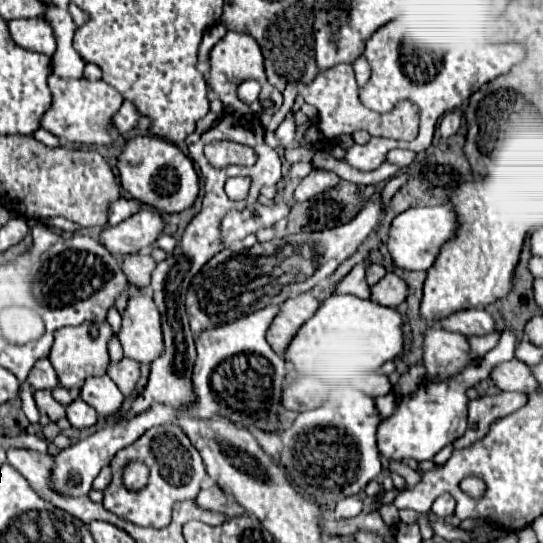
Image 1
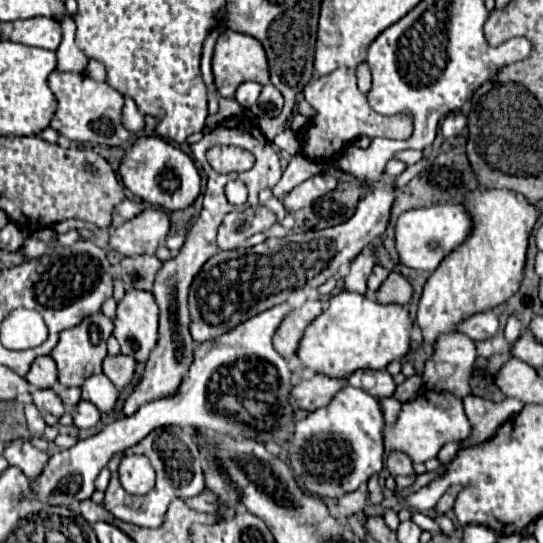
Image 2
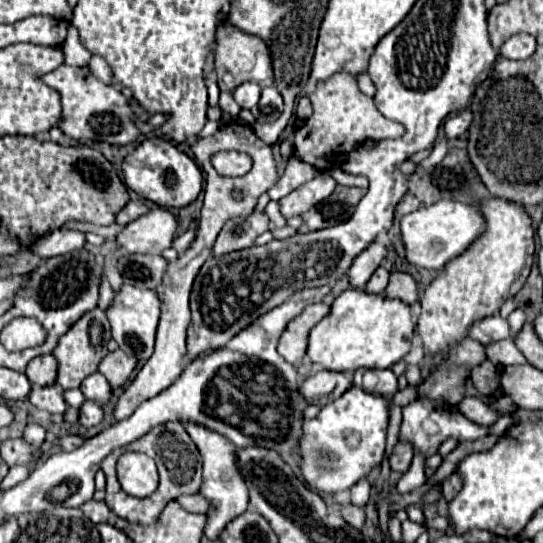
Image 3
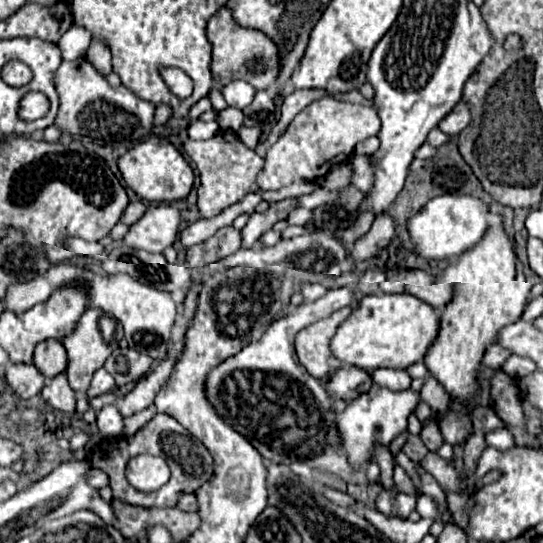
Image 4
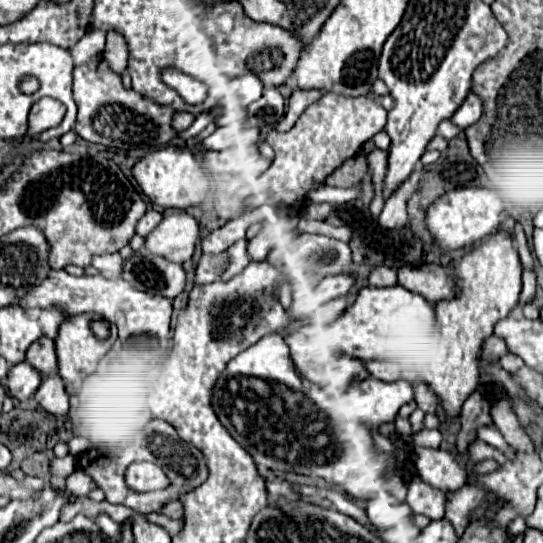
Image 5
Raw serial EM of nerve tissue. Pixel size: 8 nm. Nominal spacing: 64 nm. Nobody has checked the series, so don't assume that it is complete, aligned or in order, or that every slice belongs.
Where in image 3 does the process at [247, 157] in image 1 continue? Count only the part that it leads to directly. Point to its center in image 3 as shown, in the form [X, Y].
[230, 164]

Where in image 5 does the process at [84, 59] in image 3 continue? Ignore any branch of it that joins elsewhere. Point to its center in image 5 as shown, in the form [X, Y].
[93, 43]

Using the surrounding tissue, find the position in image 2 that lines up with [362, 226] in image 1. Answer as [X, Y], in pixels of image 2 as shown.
[362, 226]

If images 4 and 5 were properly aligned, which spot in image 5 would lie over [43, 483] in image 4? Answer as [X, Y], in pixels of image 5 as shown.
[36, 489]

